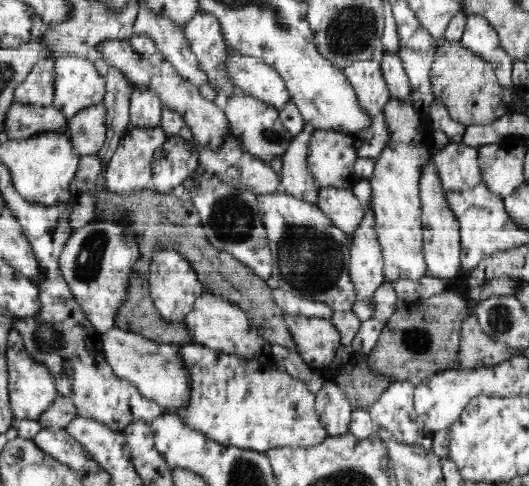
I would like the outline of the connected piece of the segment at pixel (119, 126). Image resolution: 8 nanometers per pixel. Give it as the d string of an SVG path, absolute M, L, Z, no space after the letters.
M109 68L109 75L106 77L106 81L102 101L106 109L106 139L99 153L103 163L109 165L109 159L115 154L121 141L121 133L130 126L129 99L131 99L133 88L131 84L127 83L127 79L124 79L123 74L117 68Z

